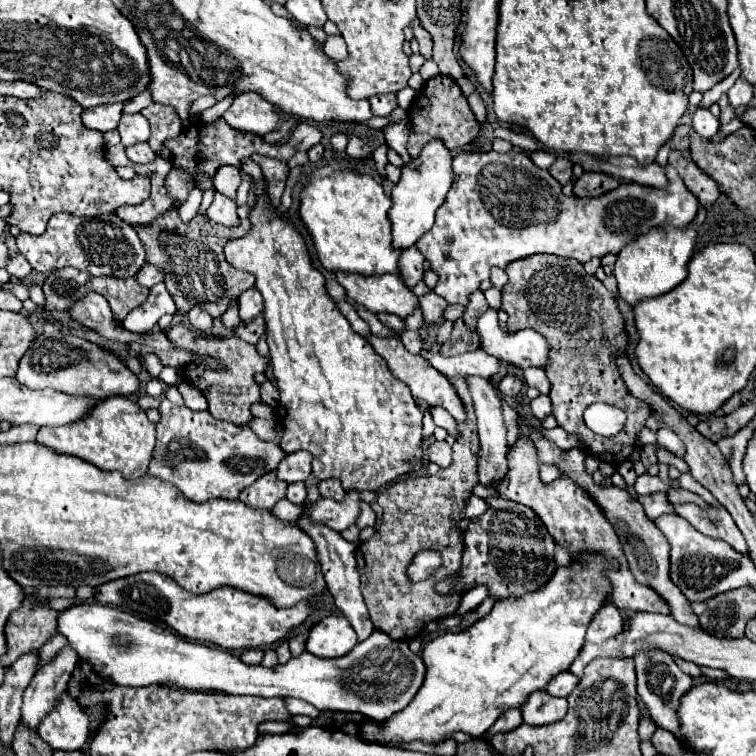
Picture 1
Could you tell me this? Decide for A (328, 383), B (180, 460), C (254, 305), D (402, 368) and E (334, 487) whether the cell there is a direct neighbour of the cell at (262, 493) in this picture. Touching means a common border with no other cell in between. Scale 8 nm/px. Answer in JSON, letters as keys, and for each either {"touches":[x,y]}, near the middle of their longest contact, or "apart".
{"A":"apart","B":{"touches":[255,482]},"C":"apart","D":"apart","E":"apart"}

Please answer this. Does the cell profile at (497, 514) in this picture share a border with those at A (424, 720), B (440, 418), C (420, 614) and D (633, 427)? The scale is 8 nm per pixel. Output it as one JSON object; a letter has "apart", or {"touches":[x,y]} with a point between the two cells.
{"A":{"touches":[529,592]},"B":"apart","C":{"touches":[451,576]},"D":"apart"}

